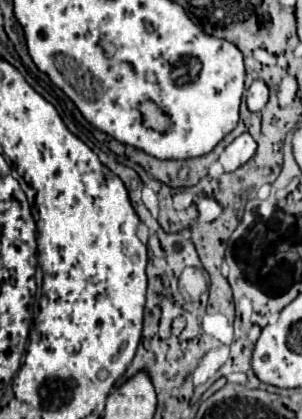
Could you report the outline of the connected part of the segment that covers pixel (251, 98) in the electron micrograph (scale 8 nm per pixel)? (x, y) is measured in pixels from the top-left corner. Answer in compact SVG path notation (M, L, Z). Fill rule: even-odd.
M254 81L250 85L250 89L246 91L246 105L248 105L248 109L250 111L262 111L266 101L268 101L268 95L270 95L270 91L268 91L266 83L264 81Z

